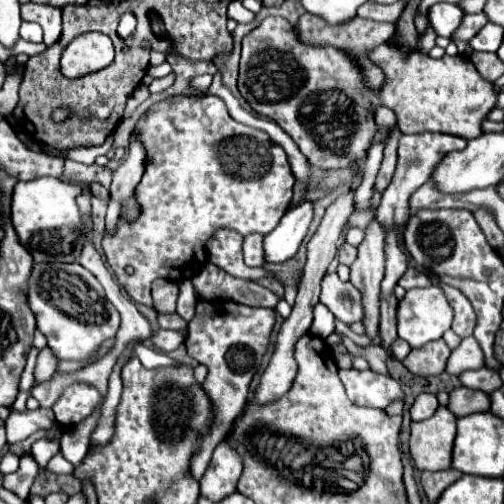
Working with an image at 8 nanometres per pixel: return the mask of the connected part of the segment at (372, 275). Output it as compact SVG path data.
M378 218L370 220L364 228L364 240L358 246L358 258L350 266L350 282L360 288L362 304L366 310L366 336L376 338L378 334L378 294L384 278L386 264L386 232Z

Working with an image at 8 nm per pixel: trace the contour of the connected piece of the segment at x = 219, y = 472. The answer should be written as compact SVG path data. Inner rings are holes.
M222 440L216 446L204 476L200 478L200 496L214 502L224 500L226 496L236 492L240 474L242 474L240 456L230 448L226 440Z

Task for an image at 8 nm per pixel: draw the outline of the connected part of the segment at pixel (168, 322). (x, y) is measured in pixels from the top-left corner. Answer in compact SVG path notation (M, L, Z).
M158 314L158 324L164 330L184 330L184 332L188 326L178 314Z

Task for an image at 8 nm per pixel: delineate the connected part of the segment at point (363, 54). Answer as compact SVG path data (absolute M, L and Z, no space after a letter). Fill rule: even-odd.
M302 14L298 24L296 24L296 30L298 30L298 38L302 38L306 44L312 44L312 46L334 46L334 48L340 48L342 52L346 52L346 56L350 56L350 60L354 60L358 64L358 68L362 70L364 74L364 84L370 92L380 92L382 90L382 84L384 84L384 78L382 76L382 70L372 66L370 62L370 52L376 48L376 44L382 44L384 40L388 40L392 34L394 34L394 24L388 24L388 22L374 22L374 20L364 20L364 18L354 18L346 24L338 24L338 26L328 26L322 18L318 16L312 16L312 14Z

